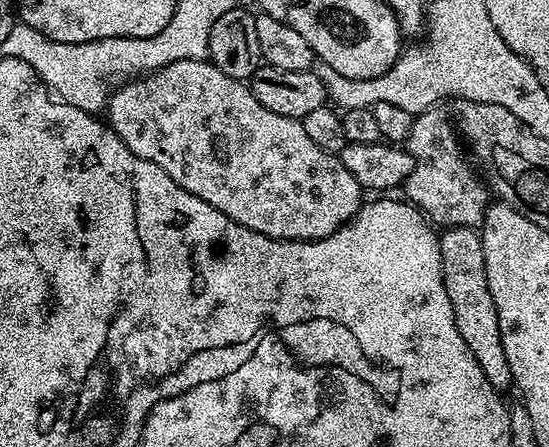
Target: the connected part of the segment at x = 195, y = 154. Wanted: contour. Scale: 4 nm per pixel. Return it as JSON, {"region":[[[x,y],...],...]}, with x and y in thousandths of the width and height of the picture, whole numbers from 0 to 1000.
{"region":[[[328,132],[321,141],[306,141],[299,152],[257,170],[253,177],[237,177],[217,190],[222,192],[209,208],[206,201],[199,210],[189,253],[197,264],[200,286],[228,320],[233,338],[240,338],[255,356],[270,356],[270,365],[284,365],[284,374],[291,374],[291,383],[306,383],[311,400],[328,418],[335,418],[335,427],[357,436],[357,445],[372,445],[372,454],[393,463],[393,472],[415,481],[415,490],[423,490],[474,526],[494,530],[505,539],[581,539],[605,526],[623,503],[632,503],[663,456],[663,425],[656,418],[656,409],[648,409],[648,400],[641,400],[634,374],[627,374],[621,349],[597,338],[583,338],[583,329],[576,329],[576,320],[568,320],[568,311],[561,311],[561,300],[554,293],[545,264],[501,257],[497,248],[488,248],[488,239],[479,239],[466,224],[466,213],[459,213],[450,183],[432,181],[408,168],[408,159],[395,154],[379,132],[364,136]]]}

